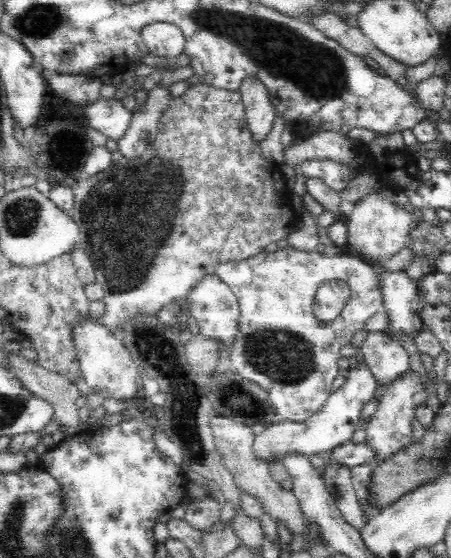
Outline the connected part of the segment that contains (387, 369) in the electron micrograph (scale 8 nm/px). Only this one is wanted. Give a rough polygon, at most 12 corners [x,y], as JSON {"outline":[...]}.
{"outline":[[368,332],[359,348],[378,388],[410,369],[400,341]]}

